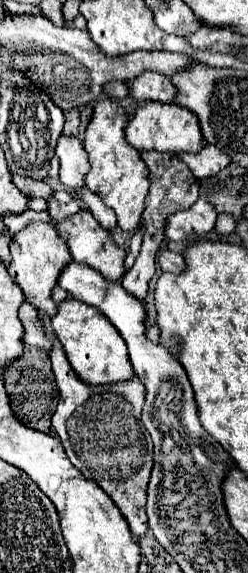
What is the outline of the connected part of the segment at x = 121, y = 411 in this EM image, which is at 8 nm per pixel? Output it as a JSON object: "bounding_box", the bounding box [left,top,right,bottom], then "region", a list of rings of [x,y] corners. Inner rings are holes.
{"bounding_box":[38,310,152,536],"region":[[[38,310],[38,318],[42,320],[46,338],[52,342],[52,350],[48,354],[60,390],[60,402],[52,416],[56,436],[60,438],[70,462],[84,474],[84,478],[94,480],[114,500],[132,534],[142,536],[148,530],[146,488],[152,470],[152,448],[140,428],[146,388],[138,376],[124,382],[114,382],[110,386],[90,386],[82,382],[72,370],[46,312]]]}

